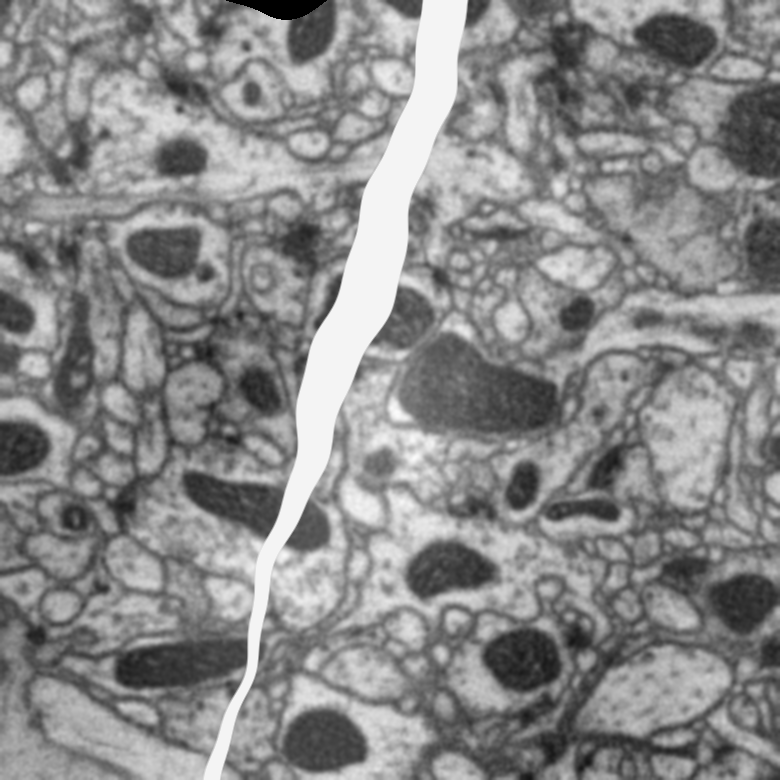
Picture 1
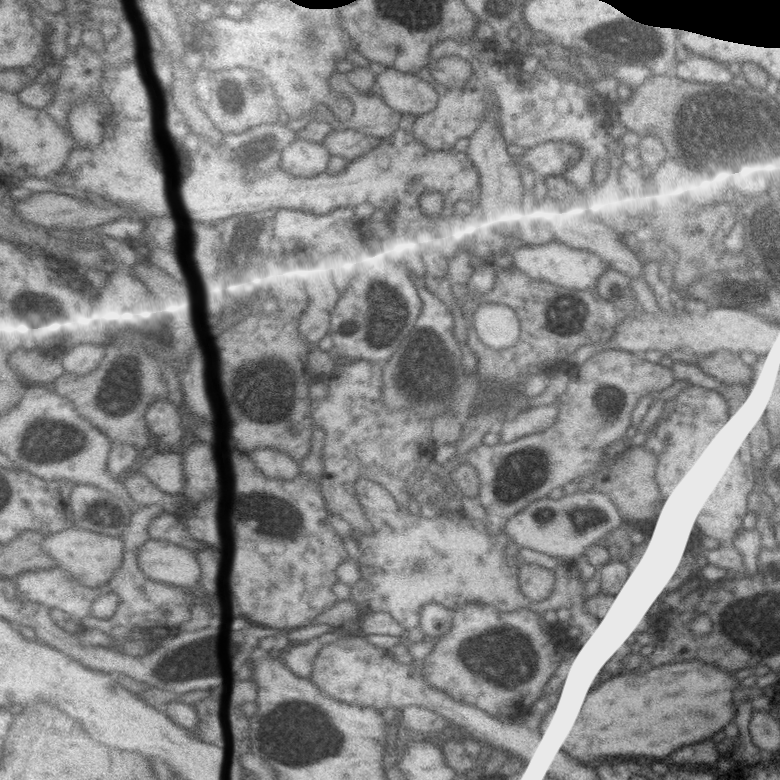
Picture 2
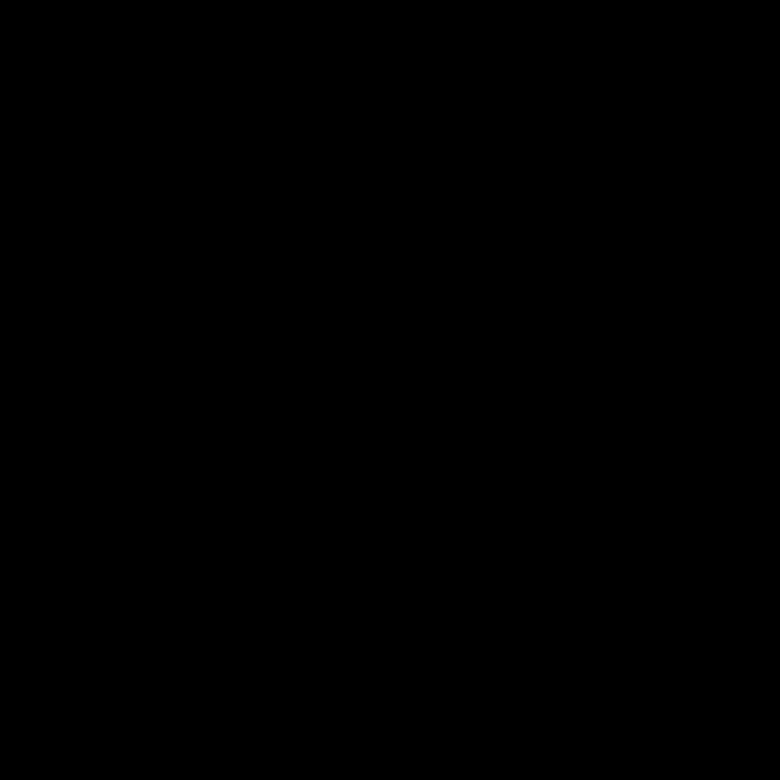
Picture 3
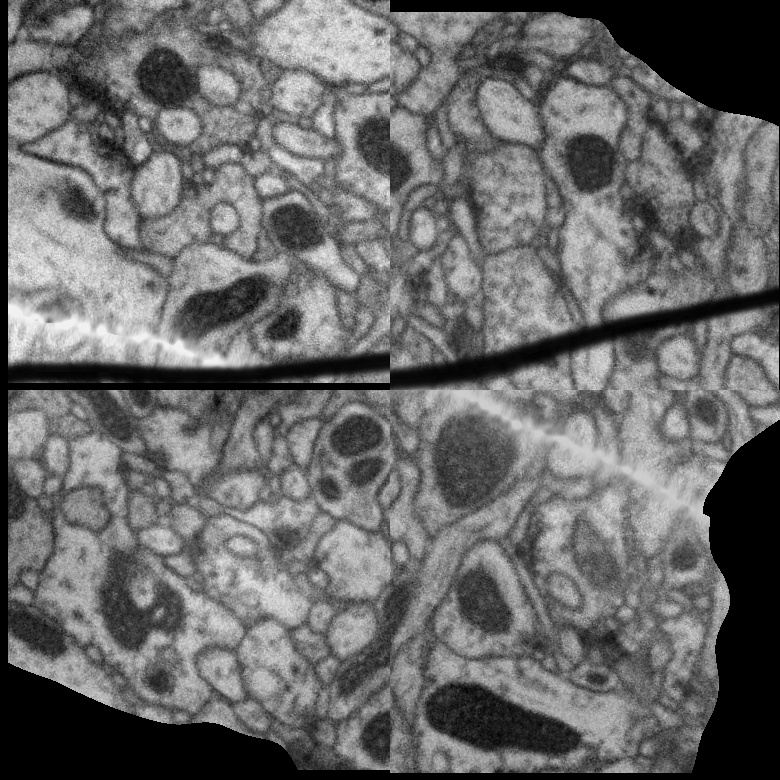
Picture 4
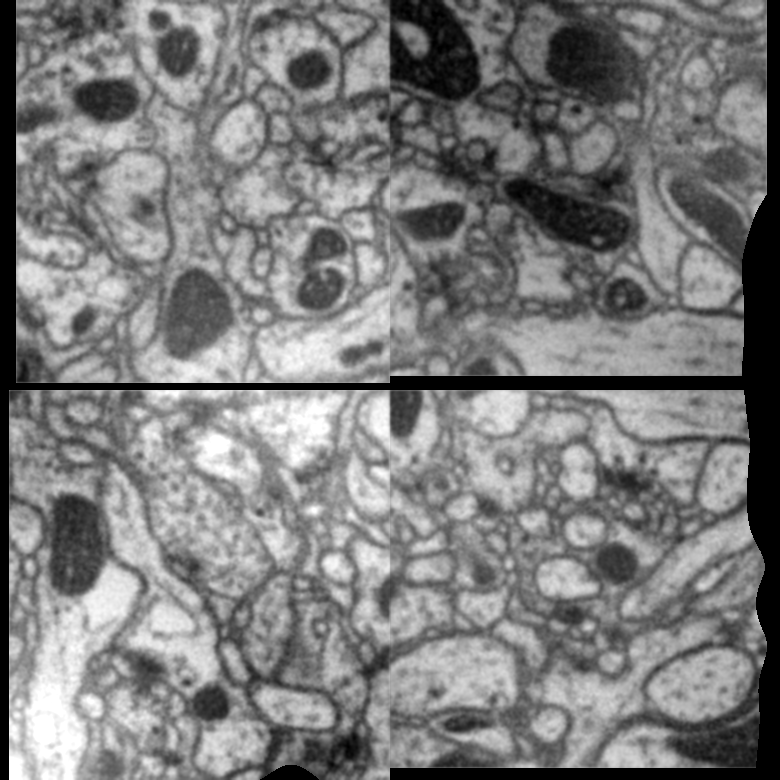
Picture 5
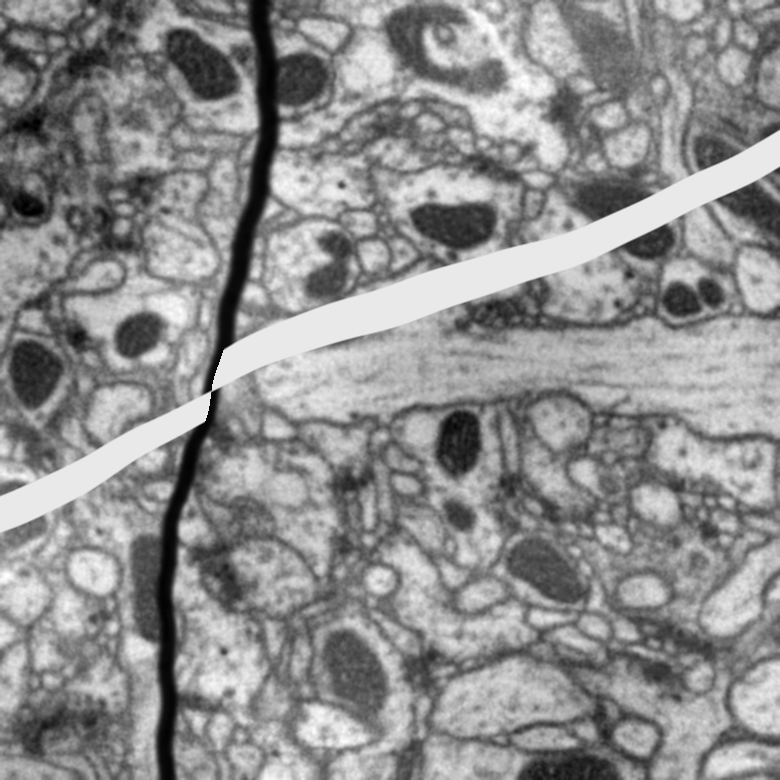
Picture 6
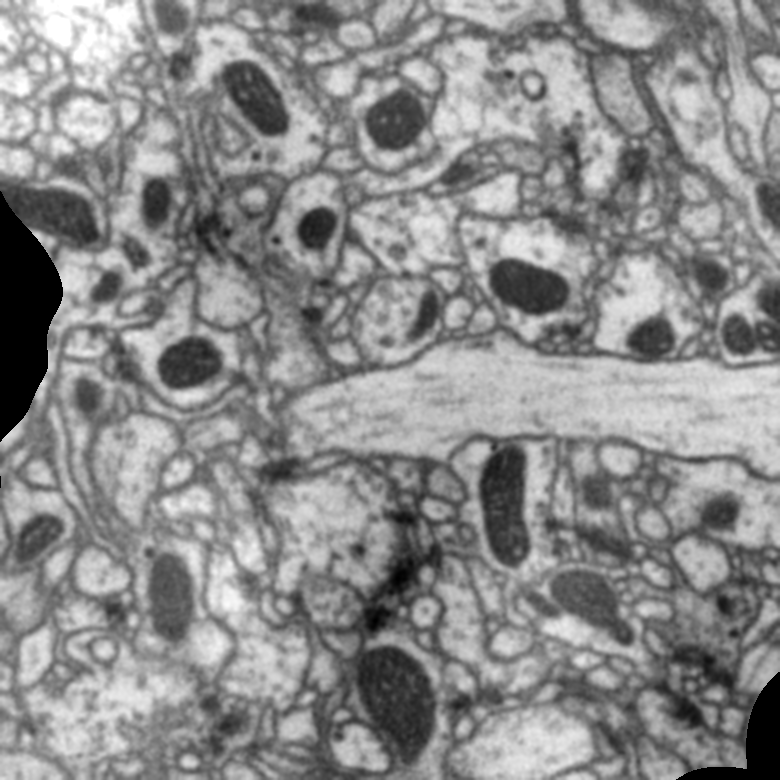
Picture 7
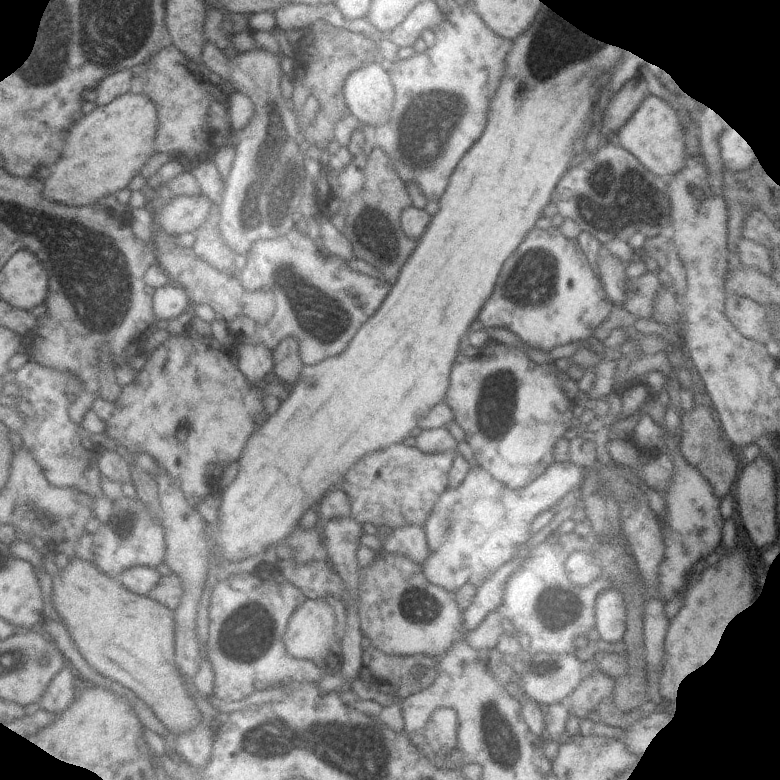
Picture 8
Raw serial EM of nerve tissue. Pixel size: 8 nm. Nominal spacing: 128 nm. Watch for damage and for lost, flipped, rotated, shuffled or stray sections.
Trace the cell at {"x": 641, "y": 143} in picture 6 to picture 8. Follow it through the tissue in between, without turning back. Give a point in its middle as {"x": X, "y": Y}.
{"x": 640, "y": 292}

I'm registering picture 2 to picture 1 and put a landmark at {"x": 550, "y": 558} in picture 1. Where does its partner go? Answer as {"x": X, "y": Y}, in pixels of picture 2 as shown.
{"x": 537, "y": 558}

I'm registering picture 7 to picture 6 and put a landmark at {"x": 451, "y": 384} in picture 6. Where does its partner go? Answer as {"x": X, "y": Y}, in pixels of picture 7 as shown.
{"x": 509, "y": 410}

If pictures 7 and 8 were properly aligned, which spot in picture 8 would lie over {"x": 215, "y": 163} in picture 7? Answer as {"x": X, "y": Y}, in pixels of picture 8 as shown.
{"x": 419, "y": 727}

